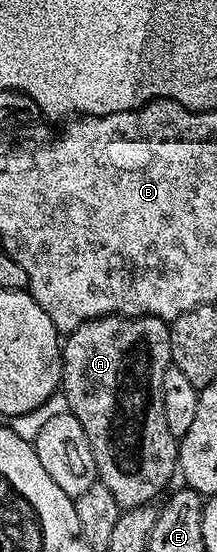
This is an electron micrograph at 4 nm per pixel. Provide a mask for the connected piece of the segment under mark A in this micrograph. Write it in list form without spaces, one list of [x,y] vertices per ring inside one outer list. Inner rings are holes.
[[[110,314],[104,318],[94,318],[81,324],[72,334],[62,339],[63,347],[63,380],[61,393],[67,397],[69,413],[81,420],[81,428],[85,428],[85,436],[89,440],[89,448],[93,448],[93,460],[98,481],[113,492],[117,504],[123,510],[132,510],[138,506],[145,506],[156,501],[155,497],[171,482],[171,477],[176,477],[177,463],[179,460],[179,444],[169,432],[169,424],[165,424],[165,404],[161,404],[161,380],[165,376],[168,366],[171,365],[171,349],[169,348],[170,325],[164,319],[154,318],[146,314],[140,318],[123,318],[119,314]]]

